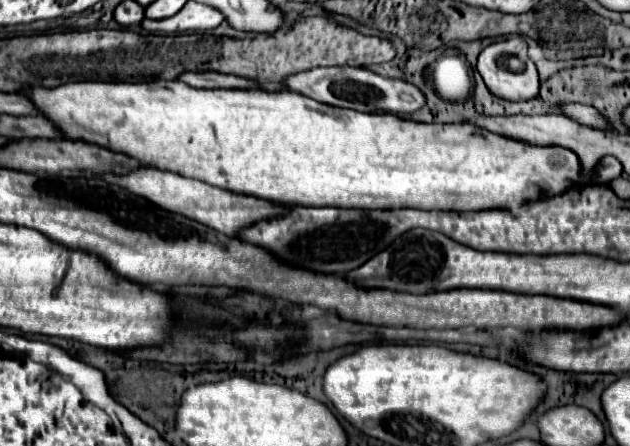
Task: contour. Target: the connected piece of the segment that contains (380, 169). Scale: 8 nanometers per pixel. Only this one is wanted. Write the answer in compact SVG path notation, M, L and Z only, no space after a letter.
M81 81L81 83L69 83L55 89L45 89L31 85L25 89L25 95L31 99L35 109L47 117L67 139L79 139L85 143L95 143L99 147L111 149L115 153L125 153L127 157L133 157L141 161L147 167L155 167L161 171L171 171L181 177L199 179L207 185L235 191L241 195L253 195L261 199L269 199L273 203L281 205L301 205L301 207L353 207L353 209L427 209L427 211L483 211L483 209L495 209L503 207L509 211L519 211L527 205L527 201L539 201L553 195L563 195L567 189L571 189L575 183L587 183L583 181L583 167L579 163L579 157L565 147L555 145L531 145L525 141L517 141L511 137L503 137L497 133L491 133L487 129L481 129L471 123L417 123L409 119L399 119L391 113L361 113L353 109L341 109L333 105L319 103L311 97L291 93L291 91L263 91L263 89L195 89L191 85L185 85L183 81L153 81L153 83L99 83L99 81Z

